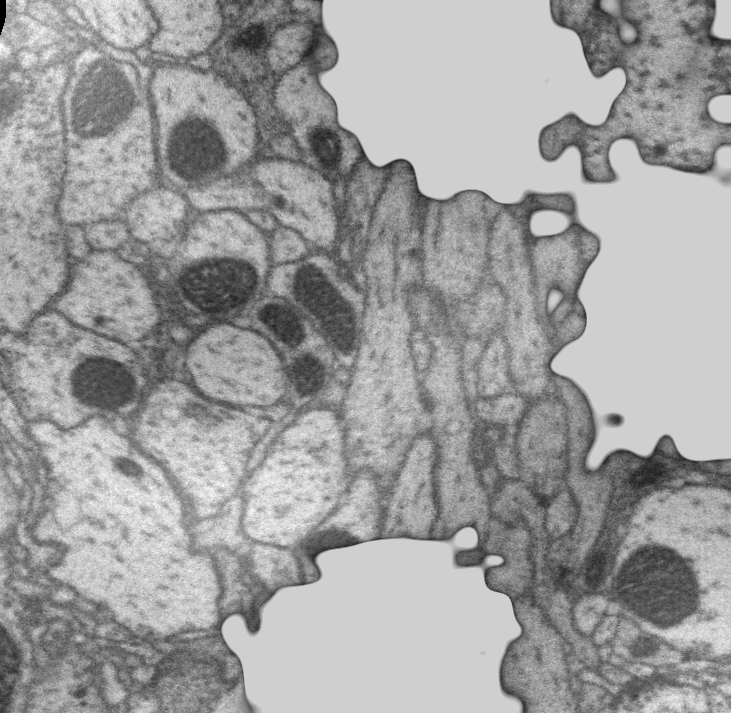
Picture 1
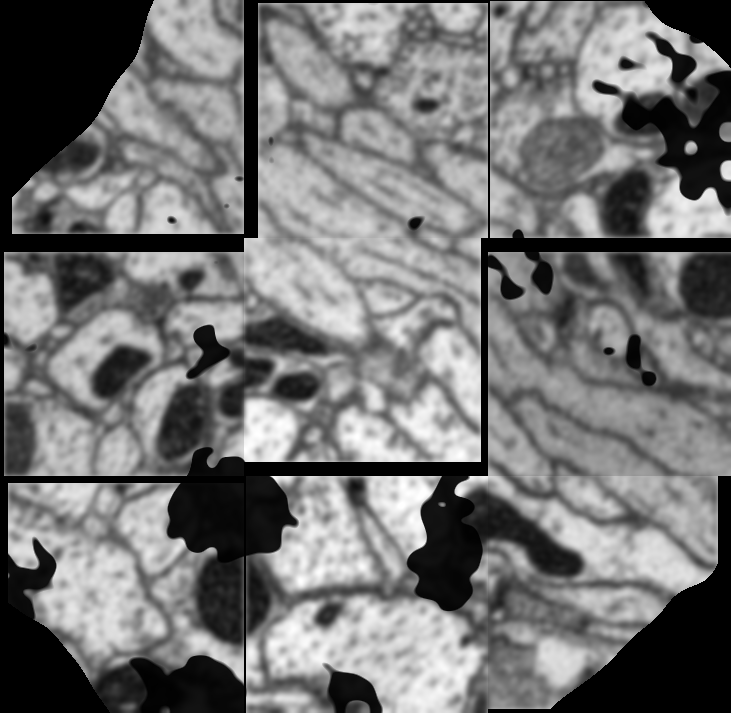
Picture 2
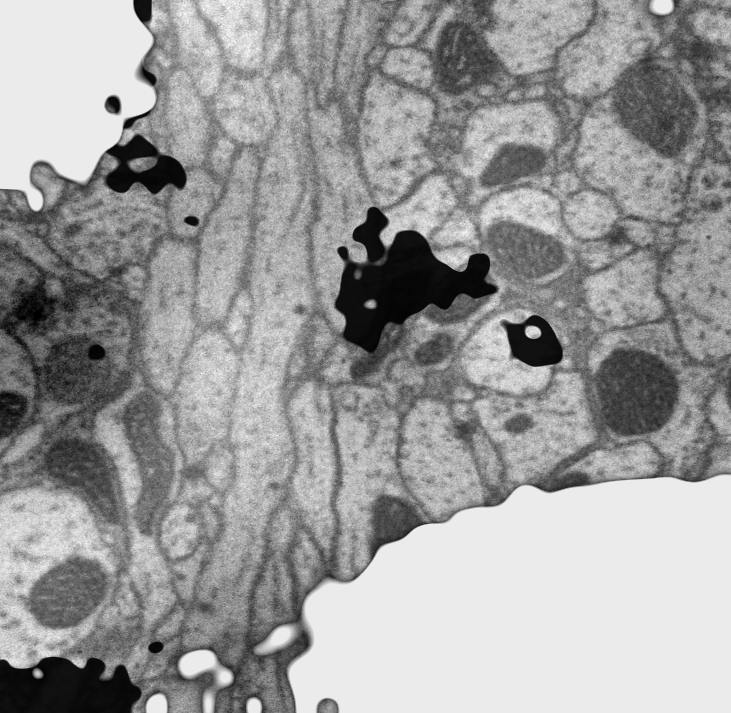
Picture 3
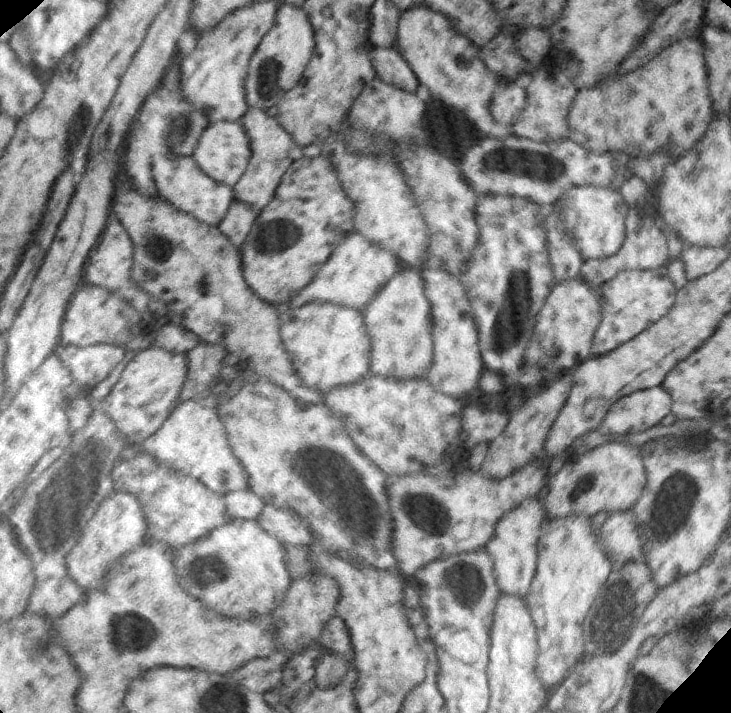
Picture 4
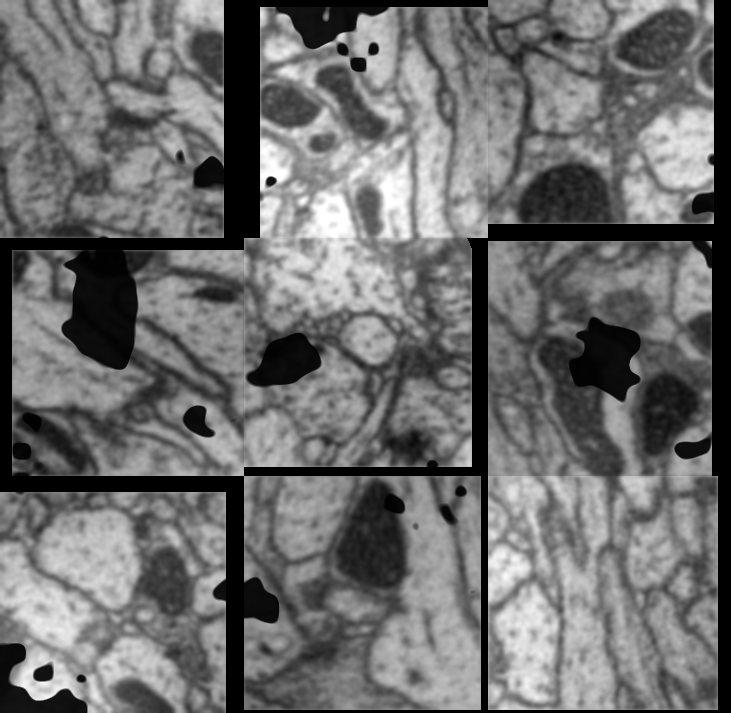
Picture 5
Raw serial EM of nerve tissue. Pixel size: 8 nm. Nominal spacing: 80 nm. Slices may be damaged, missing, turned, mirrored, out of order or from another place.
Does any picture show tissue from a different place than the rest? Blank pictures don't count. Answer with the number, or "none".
4

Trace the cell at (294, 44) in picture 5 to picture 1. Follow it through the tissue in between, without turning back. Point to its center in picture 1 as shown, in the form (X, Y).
(282, 244)

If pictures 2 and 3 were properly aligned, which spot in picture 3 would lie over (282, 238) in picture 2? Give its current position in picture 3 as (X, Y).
(326, 237)

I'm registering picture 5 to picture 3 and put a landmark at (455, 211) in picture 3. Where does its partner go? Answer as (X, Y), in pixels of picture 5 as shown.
(273, 28)

